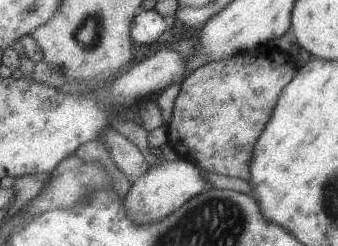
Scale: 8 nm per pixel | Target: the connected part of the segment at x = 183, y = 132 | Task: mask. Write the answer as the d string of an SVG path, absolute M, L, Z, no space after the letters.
M270 43L240 54L213 61L192 72L182 83L173 123L167 128L168 143L182 159L198 163L212 174L250 182L253 150L277 108L282 91L297 77L291 55Z

